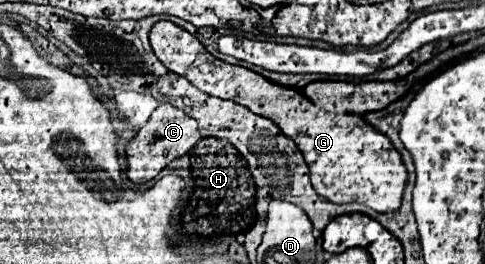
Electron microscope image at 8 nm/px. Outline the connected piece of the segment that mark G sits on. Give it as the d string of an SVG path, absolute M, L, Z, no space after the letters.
M171 21L155 23L149 41L157 59L169 71L185 77L203 93L235 101L275 121L287 137L293 139L295 135L295 143L309 165L311 183L321 197L331 203L363 203L379 213L397 211L407 181L407 169L391 141L383 133L373 131L361 115L327 113L297 89L275 85L247 67L229 65L213 57L195 35Z

